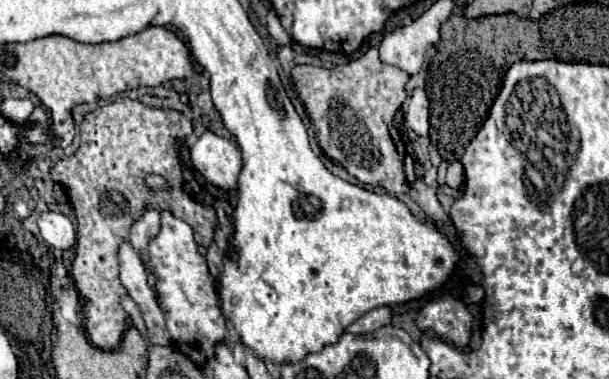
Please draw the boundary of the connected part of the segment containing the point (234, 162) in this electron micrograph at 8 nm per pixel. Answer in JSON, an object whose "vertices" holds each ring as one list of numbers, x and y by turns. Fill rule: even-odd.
{"vertices":[[204,131,190,149,194,167,214,185,222,189,234,189,238,173,242,169,240,147,224,137]]}

